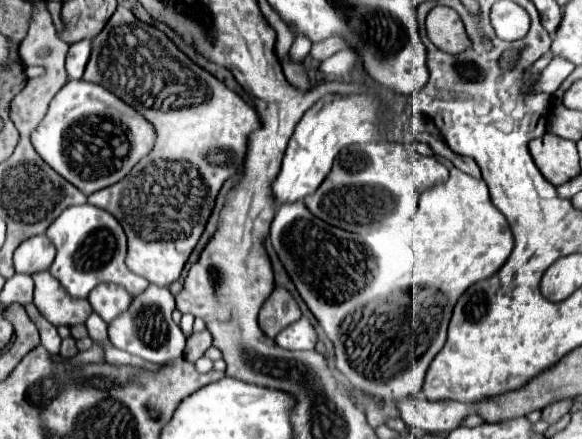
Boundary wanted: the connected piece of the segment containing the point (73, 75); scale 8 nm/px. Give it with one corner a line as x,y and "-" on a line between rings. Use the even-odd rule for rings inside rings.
79,41
69,47
65,69
67,69
67,79
81,79
83,69
87,65
87,57
91,53
91,41

